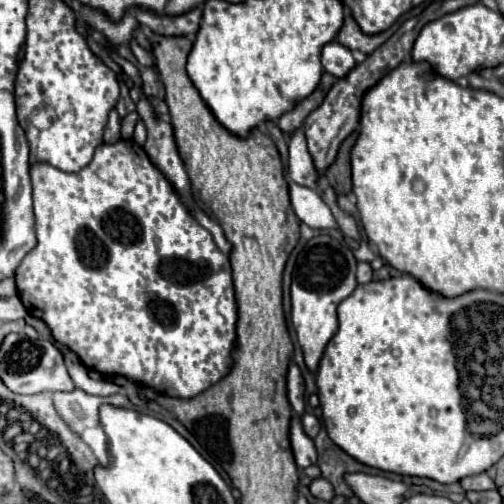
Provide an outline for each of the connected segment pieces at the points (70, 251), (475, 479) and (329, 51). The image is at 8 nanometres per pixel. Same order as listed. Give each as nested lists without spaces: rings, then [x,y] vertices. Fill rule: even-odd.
[[[117,141],[113,145],[97,147],[91,163],[83,167],[79,173],[63,173],[49,163],[33,163],[31,165],[31,183],[33,183],[33,211],[35,211],[35,233],[37,245],[25,255],[21,265],[17,267],[17,291],[33,317],[43,319],[51,335],[75,351],[81,361],[99,373],[105,375],[123,375],[133,379],[139,385],[151,387],[161,395],[169,397],[195,397],[203,389],[211,387],[213,383],[221,381],[233,369],[233,349],[237,343],[237,301],[233,293],[231,281],[231,265],[229,257],[221,253],[207,229],[203,229],[179,203],[177,195],[173,193],[173,185],[165,179],[165,175],[153,167],[149,155],[139,147],[135,141]]]
[[[479,473],[479,475],[471,475],[471,477],[463,477],[461,481],[461,487],[465,491],[485,491],[485,489],[495,489],[495,483],[489,479],[487,473]]]
[[[331,41],[321,49],[321,63],[323,69],[335,77],[345,77],[355,67],[351,51],[337,41]]]

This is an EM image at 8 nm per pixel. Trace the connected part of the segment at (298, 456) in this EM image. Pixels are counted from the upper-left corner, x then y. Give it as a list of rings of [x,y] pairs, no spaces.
[[[293,415],[293,419],[291,419],[289,441],[291,441],[291,449],[293,449],[293,455],[295,455],[295,461],[299,467],[307,467],[307,465],[317,463],[315,443],[309,435],[305,435],[299,415]]]

